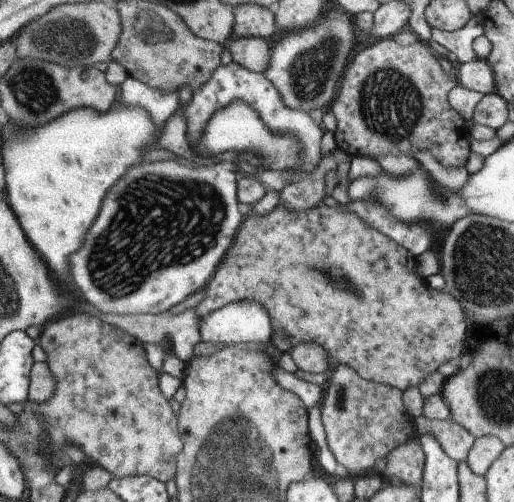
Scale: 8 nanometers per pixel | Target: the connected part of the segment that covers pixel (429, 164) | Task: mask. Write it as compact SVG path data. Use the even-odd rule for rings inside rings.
M426 149L418 150L410 156L417 160L437 184L442 185L449 191L456 193L466 183L468 173L463 165L446 167Z

